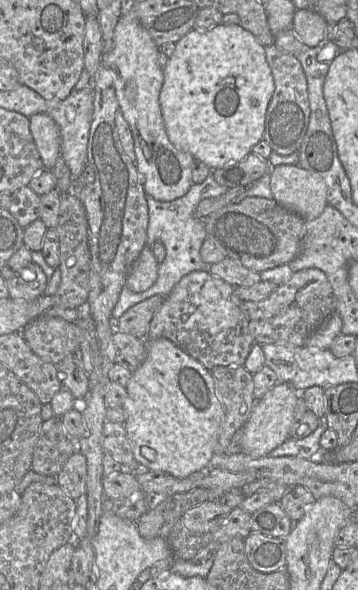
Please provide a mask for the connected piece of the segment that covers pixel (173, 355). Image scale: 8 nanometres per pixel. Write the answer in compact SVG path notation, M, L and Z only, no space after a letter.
M168 339L145 340L145 343L146 357L132 372L124 387L126 397L121 406L125 413L124 428L134 460L143 469L167 473L175 478L186 478L205 471L215 454L218 434L224 420L210 371Z

